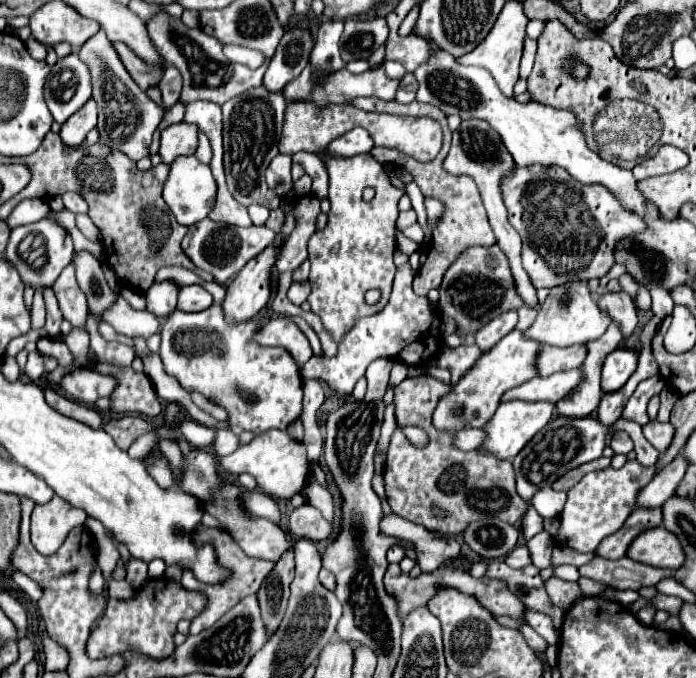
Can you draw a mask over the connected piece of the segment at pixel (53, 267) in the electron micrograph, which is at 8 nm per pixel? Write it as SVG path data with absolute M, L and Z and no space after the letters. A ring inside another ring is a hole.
M45 218L45 220L25 224L25 226L11 230L11 236L9 236L9 242L7 242L3 256L7 262L11 262L17 268L25 286L31 286L35 290L45 290L55 284L61 270L73 260L73 254L75 254L75 250L73 250L73 242L71 242L69 232L63 226L59 226L57 222ZM41 256L45 256L45 264L41 268L33 268L33 262Z

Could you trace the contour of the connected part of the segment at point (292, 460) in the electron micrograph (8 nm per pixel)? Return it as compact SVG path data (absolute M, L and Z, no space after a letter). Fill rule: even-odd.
M267 430L263 436L257 436L249 444L239 446L237 452L219 458L219 462L221 462L221 470L225 470L227 474L249 472L257 480L257 486L263 492L283 500L289 500L291 496L299 494L311 476L305 444L293 440L283 430Z

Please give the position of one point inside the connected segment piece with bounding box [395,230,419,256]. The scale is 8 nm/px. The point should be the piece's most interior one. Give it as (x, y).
(404, 244)

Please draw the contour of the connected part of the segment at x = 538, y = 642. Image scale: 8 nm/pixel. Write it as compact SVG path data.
M521 624L519 626L519 632L523 634L523 638L525 638L525 642L533 648L533 650L547 650L547 642L529 626L529 624Z

